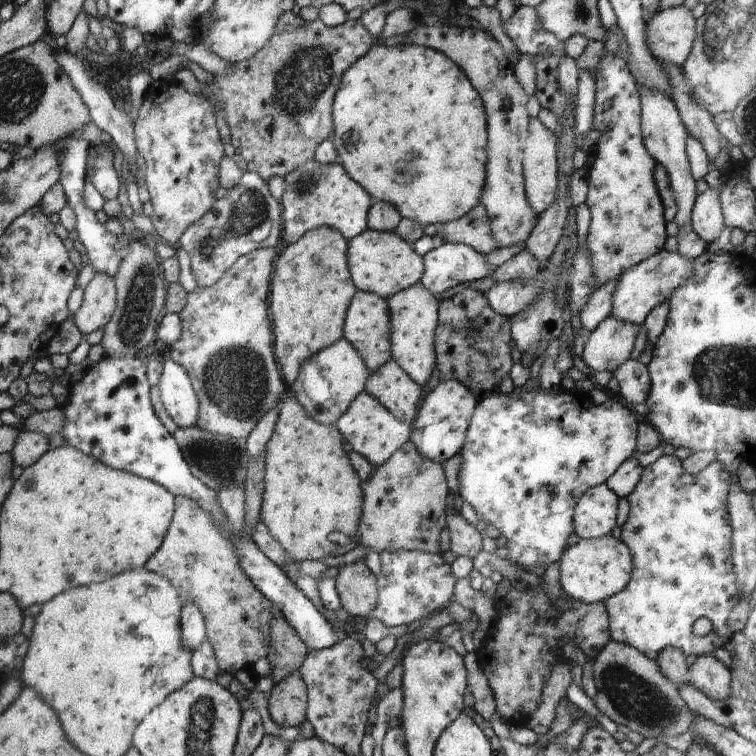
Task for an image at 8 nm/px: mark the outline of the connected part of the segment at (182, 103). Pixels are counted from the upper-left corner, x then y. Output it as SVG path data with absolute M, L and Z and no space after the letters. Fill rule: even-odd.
M157 82L156 88L149 88L147 92L147 99L144 104L138 109L138 116L136 116L136 121L134 125L134 137L136 145L134 148L138 149L138 153L144 157L146 161L146 171L145 171L145 184L146 190L150 195L150 200L153 206L153 215L150 216L150 220L156 229L158 239L162 240L168 245L174 247L178 246L180 236L183 236L184 231L188 227L192 227L196 222L203 218L212 207L215 206L216 202L216 190L218 190L218 164L224 156L224 148L222 148L222 140L220 140L220 134L218 134L218 126L216 126L216 108L208 102L208 96L196 96L188 90L180 86L175 86L173 89L166 91L166 88L160 88L160 84Z

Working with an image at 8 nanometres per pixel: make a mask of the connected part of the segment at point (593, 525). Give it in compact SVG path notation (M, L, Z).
M607 483L589 488L575 506L574 531L581 539L608 536L616 526L618 496Z

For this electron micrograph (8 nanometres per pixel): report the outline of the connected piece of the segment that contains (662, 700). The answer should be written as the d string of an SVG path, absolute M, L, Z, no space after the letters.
M610 642L593 661L597 688L595 705L604 716L638 732L643 738L676 736L688 732L695 714L687 707L679 689L662 674L657 660L650 660L629 644Z

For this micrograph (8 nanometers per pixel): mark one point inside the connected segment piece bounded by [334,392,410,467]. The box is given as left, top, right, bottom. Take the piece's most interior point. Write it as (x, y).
(370, 430)

